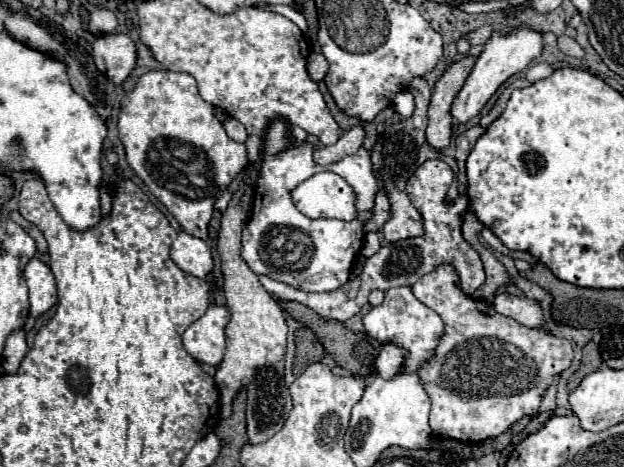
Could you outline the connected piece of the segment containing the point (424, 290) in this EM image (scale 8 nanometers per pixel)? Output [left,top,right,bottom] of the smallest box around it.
[412,263,574,443]

